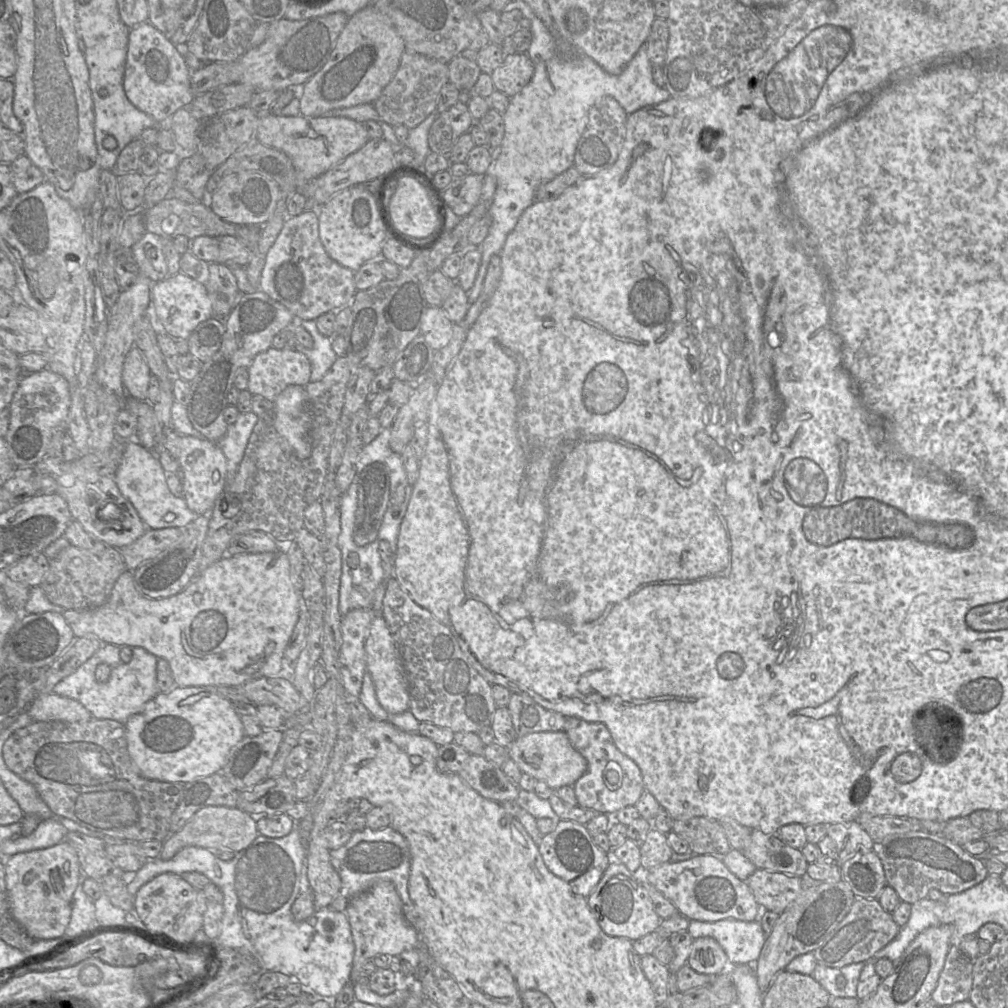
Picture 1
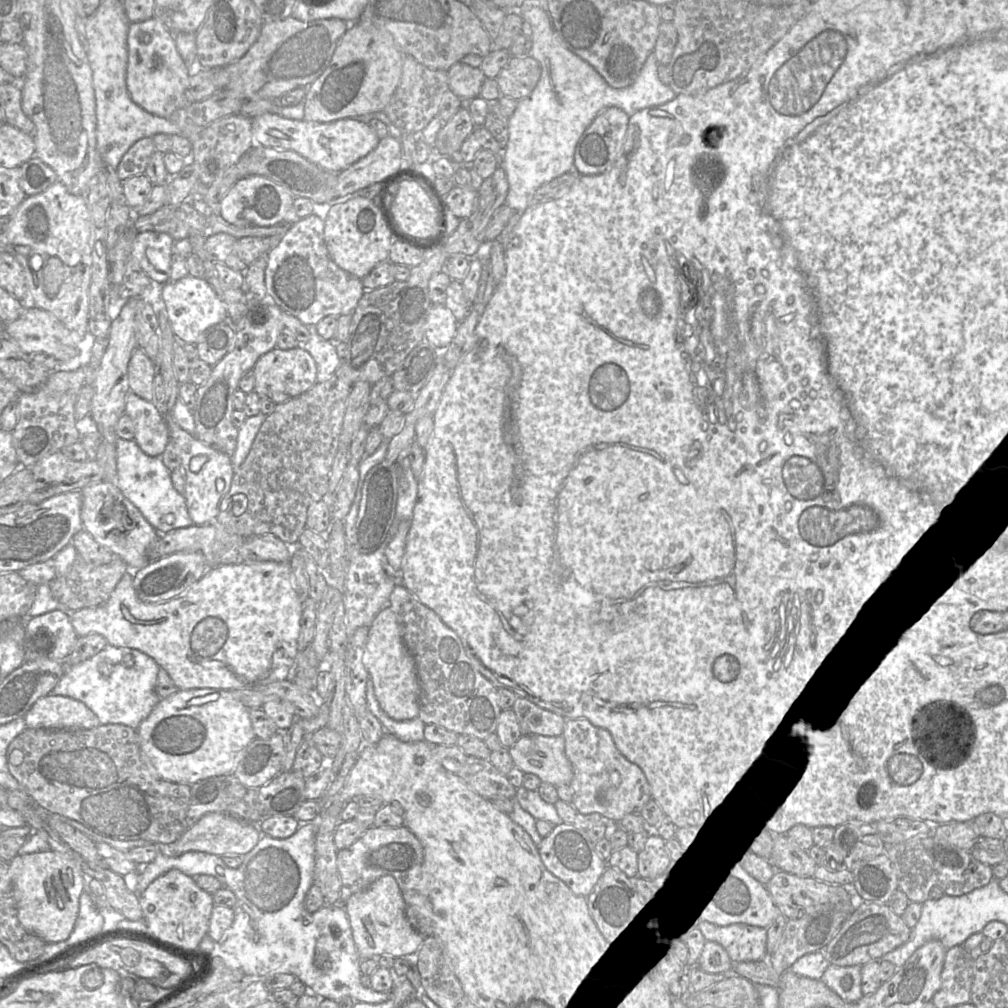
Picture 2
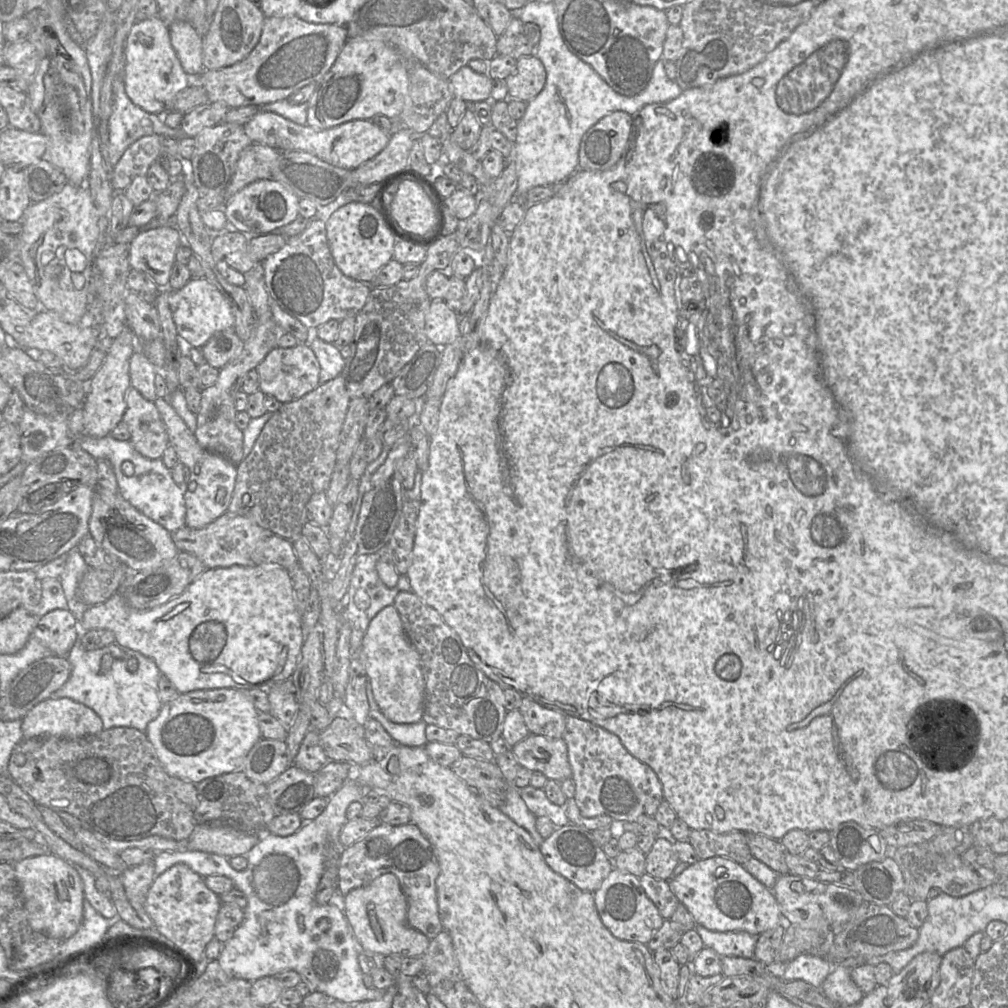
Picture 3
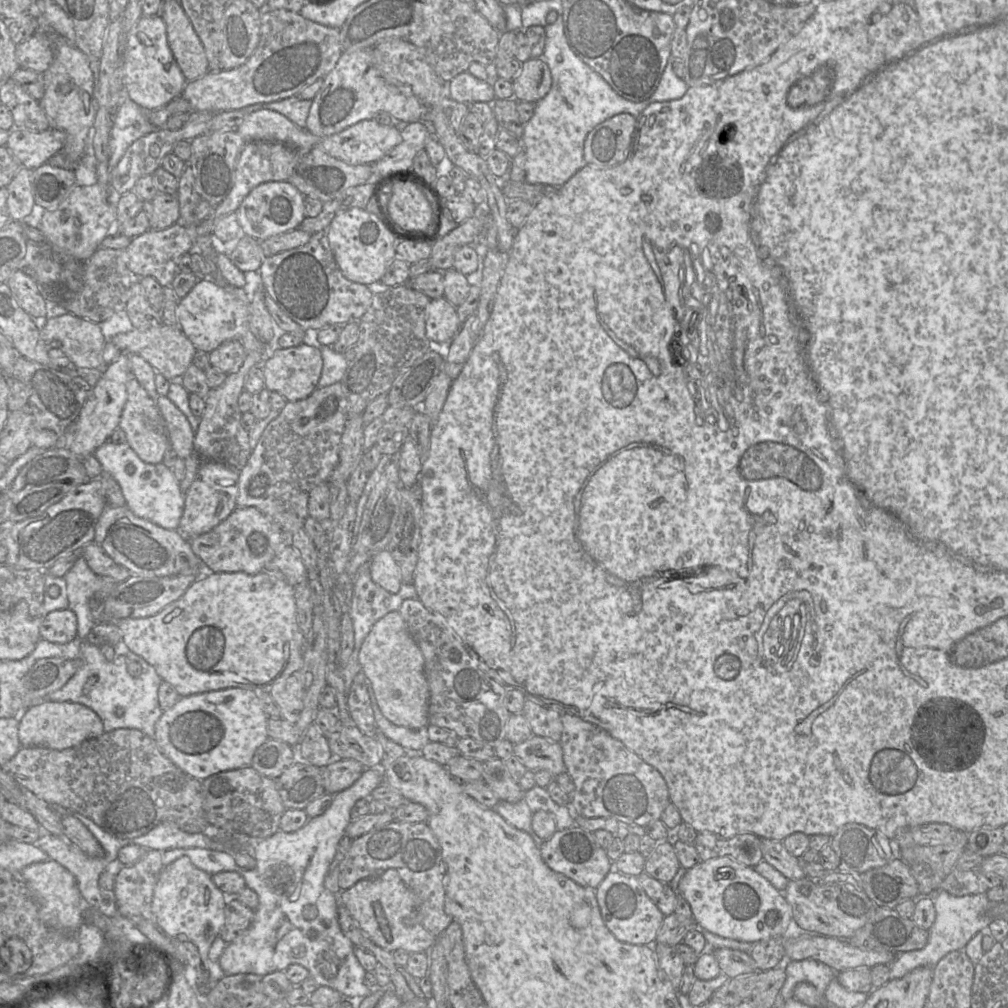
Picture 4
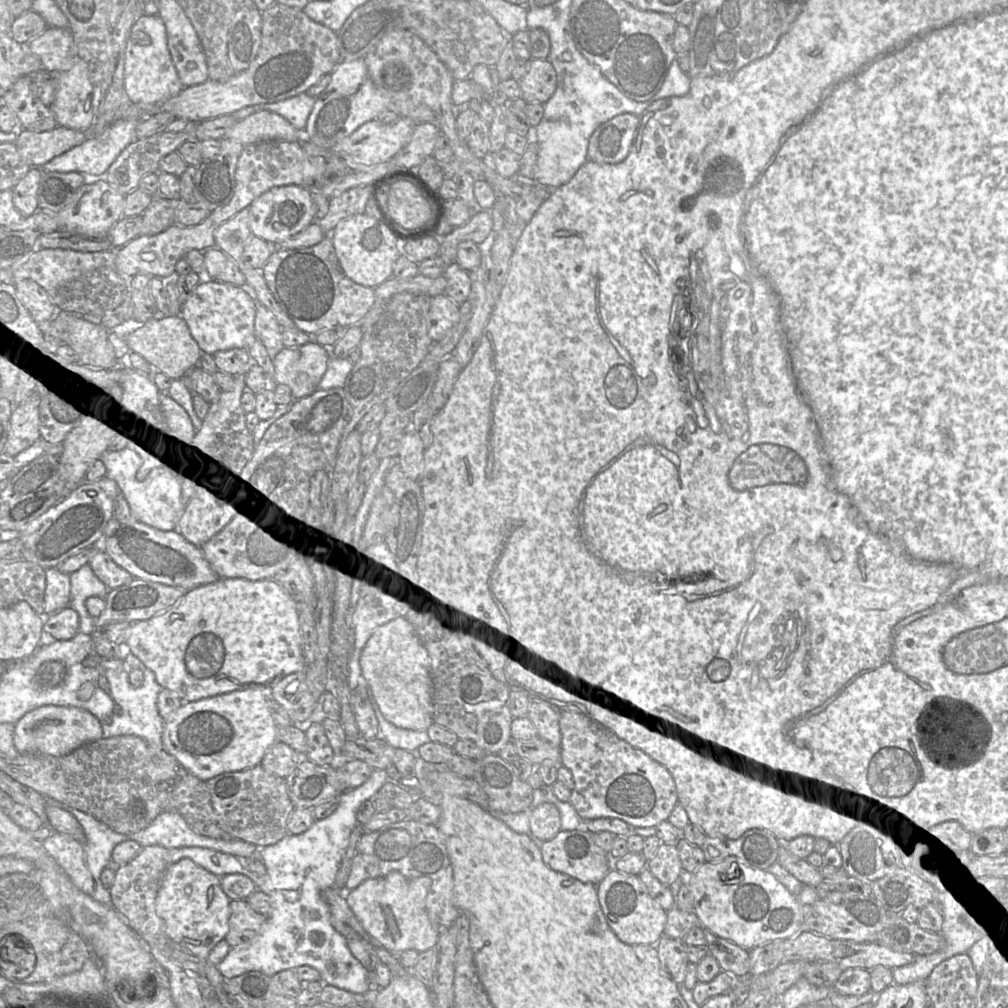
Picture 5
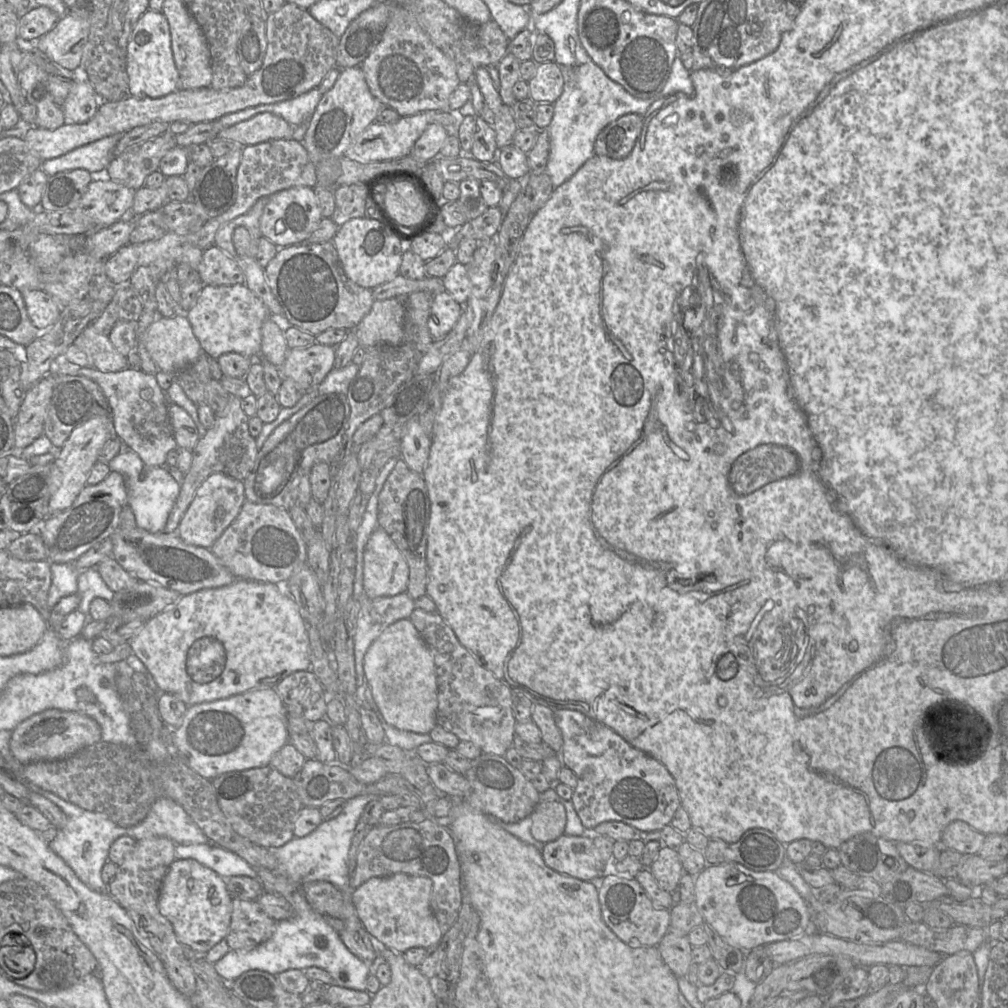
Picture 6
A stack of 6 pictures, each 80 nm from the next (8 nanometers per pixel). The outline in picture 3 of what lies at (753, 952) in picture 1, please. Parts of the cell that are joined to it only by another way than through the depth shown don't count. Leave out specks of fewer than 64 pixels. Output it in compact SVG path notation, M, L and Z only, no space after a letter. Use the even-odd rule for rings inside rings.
M697 924L694 929L701 937L704 947L713 949L720 957L754 958L758 935L745 931L712 931Z

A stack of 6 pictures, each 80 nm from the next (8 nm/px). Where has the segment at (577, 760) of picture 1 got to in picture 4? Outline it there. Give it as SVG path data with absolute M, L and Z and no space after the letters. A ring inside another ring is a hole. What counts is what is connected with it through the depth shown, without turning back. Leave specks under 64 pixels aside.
M533 735L524 742L514 744L513 750L528 770L546 770L554 776L566 771L560 742Z

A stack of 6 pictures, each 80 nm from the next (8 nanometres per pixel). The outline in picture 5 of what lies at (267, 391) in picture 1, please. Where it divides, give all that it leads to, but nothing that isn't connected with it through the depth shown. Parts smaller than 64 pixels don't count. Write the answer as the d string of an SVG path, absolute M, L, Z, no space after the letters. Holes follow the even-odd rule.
M315 337L309 343L301 346L284 347L273 359L274 382L284 384L291 390L294 400L302 399L314 393L327 369L330 350L315 342Z

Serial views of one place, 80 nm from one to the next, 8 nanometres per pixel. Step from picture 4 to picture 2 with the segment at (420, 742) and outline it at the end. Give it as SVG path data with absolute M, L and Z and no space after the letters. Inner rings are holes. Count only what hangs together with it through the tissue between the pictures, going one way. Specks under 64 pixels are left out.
M369 677L366 683L366 702L370 712L382 723L385 731L391 733L403 742L417 742L425 740L425 723L416 718L396 721L390 718L380 707L374 694L373 681Z

